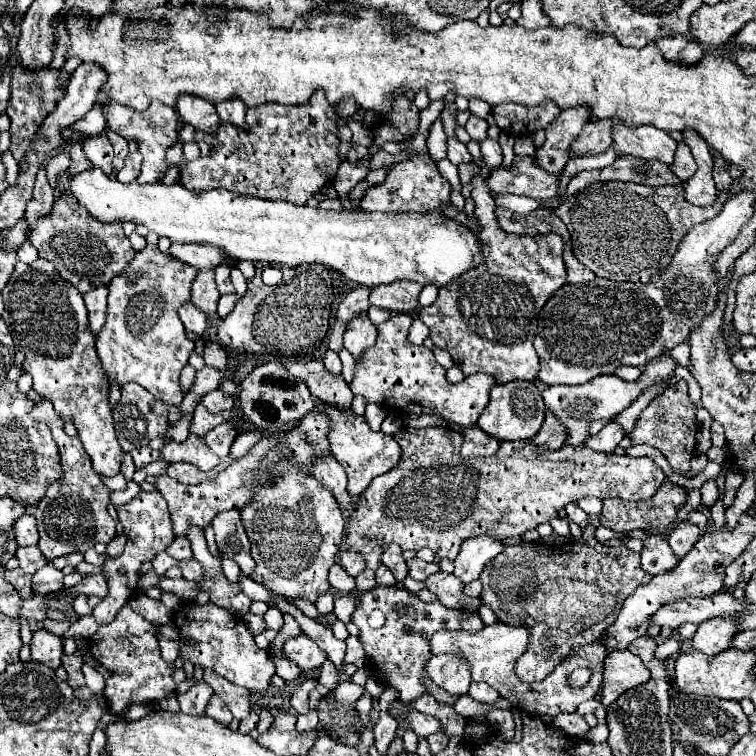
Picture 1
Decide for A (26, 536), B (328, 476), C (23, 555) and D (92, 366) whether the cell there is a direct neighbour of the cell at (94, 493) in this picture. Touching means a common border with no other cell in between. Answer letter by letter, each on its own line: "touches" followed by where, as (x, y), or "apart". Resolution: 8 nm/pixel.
A: touches (36, 527)
B: apart
C: touches (42, 553)
D: touches (88, 455)

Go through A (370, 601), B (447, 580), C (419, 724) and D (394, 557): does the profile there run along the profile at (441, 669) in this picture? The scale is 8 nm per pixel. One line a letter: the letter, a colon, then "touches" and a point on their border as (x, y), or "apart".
A: touches (425, 666)
B: apart
C: apart
D: apart

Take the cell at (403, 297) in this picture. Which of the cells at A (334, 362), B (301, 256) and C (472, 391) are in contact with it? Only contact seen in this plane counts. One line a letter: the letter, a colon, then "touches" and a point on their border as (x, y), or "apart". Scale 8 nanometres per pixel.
A: apart
B: touches (397, 280)
C: touches (401, 312)

